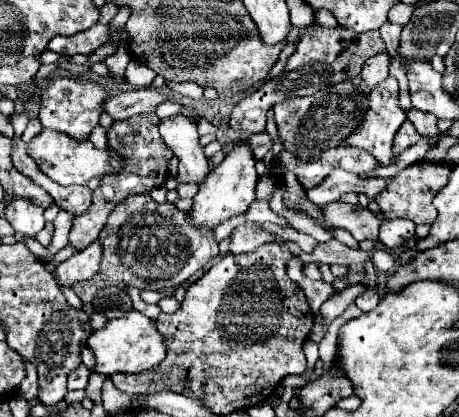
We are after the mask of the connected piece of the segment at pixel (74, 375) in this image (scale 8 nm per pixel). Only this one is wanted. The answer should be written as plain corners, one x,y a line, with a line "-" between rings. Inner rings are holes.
79,365
75,371
71,371
69,375
69,391
75,391
75,389
85,389
87,381
89,381
89,375
91,371
85,367
85,365

